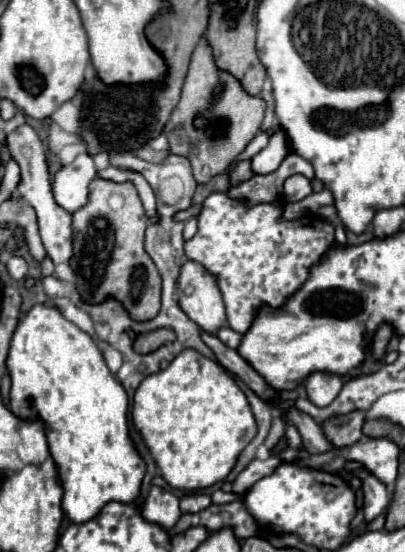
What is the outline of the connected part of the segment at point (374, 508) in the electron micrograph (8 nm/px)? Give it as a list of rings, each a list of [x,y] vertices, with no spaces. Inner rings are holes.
[[[349,461],[345,465],[347,471],[351,471],[355,477],[361,479],[361,489],[363,489],[363,515],[365,521],[375,519],[385,511],[389,505],[389,493],[387,487],[371,473],[367,471],[359,461]]]

